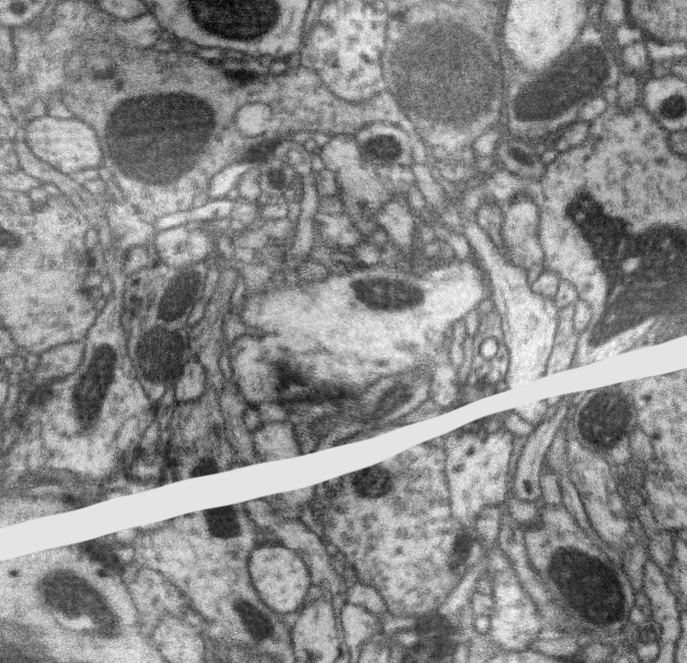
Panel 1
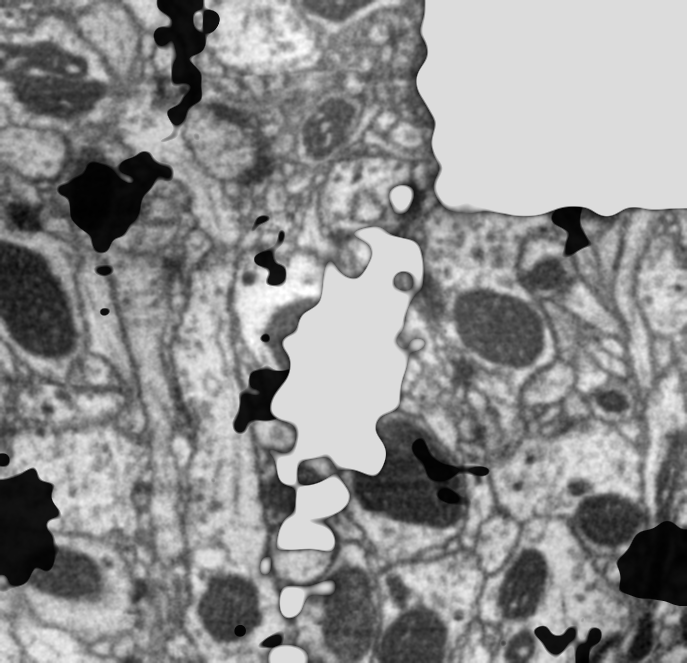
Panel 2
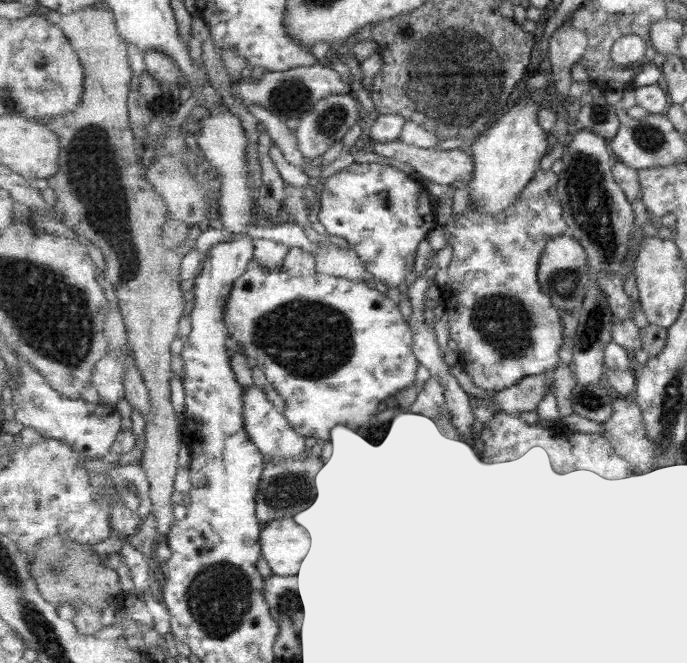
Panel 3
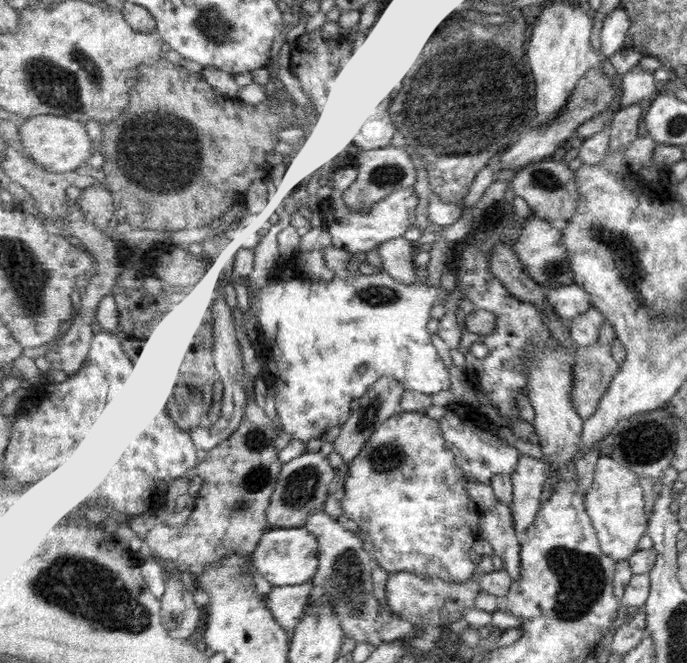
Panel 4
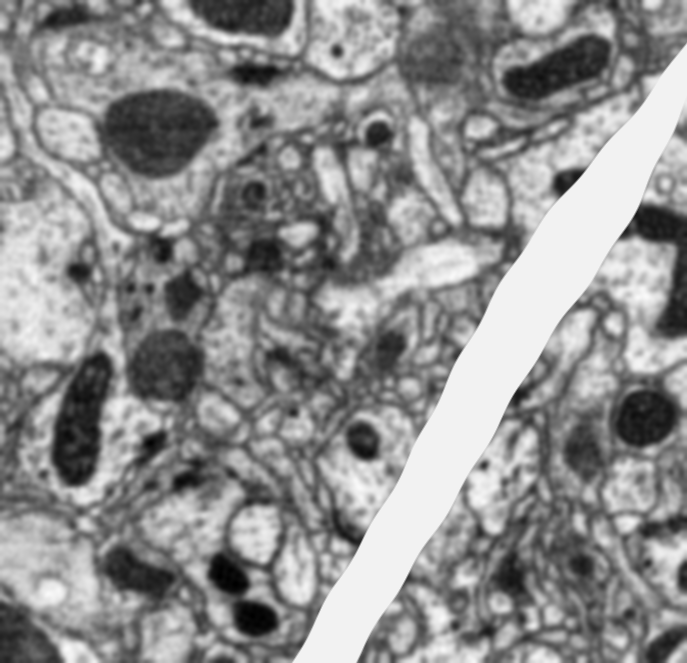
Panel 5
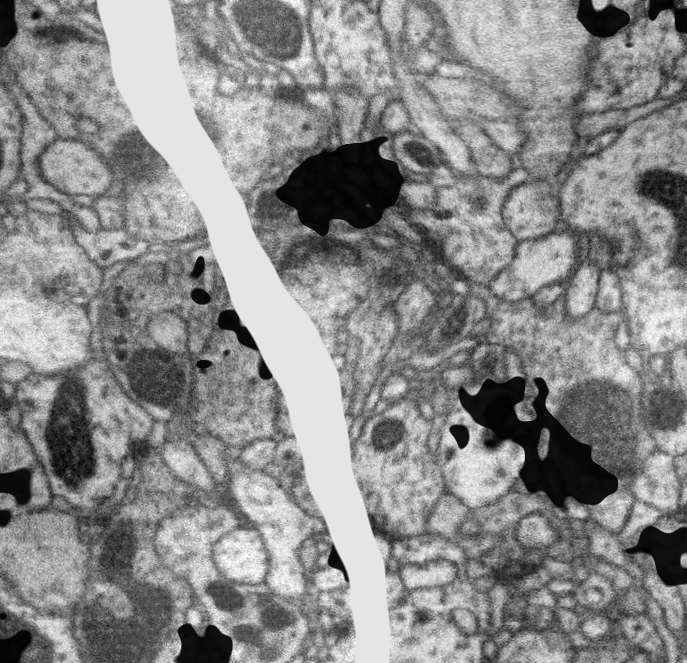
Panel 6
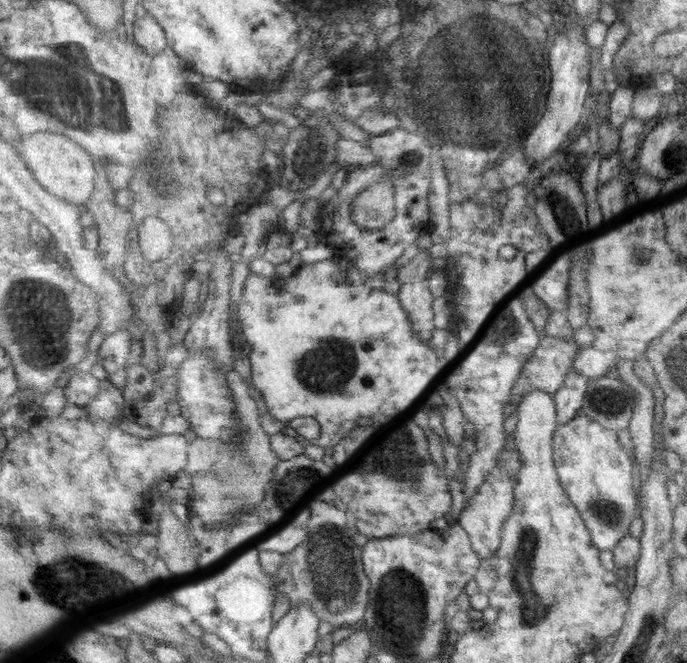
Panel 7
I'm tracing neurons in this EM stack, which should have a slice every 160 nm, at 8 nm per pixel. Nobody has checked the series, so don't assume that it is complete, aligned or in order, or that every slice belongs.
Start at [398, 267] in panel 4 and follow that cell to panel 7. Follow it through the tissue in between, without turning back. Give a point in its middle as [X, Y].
[419, 299]

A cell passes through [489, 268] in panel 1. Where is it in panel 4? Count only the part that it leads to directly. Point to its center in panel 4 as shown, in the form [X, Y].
[566, 601]

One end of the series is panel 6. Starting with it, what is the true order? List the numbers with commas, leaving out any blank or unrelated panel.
6, 5, 1, 4, 7, 2, 3

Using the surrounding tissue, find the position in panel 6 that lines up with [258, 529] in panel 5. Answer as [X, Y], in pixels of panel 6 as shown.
[252, 551]

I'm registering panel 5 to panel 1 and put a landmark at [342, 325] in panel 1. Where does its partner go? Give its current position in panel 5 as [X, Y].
[326, 316]

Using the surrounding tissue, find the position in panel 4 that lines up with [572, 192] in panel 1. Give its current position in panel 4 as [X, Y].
[579, 202]

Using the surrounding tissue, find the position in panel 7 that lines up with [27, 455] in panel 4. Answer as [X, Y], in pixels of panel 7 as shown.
[30, 488]

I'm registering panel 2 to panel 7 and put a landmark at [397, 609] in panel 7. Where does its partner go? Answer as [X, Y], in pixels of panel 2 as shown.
[411, 643]

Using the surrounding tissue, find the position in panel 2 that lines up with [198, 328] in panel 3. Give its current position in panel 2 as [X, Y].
[193, 319]

